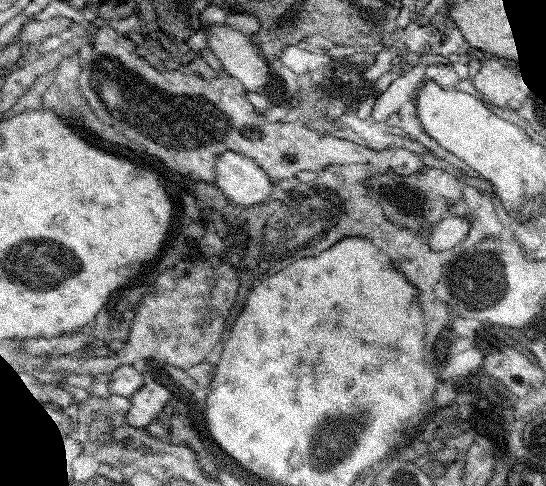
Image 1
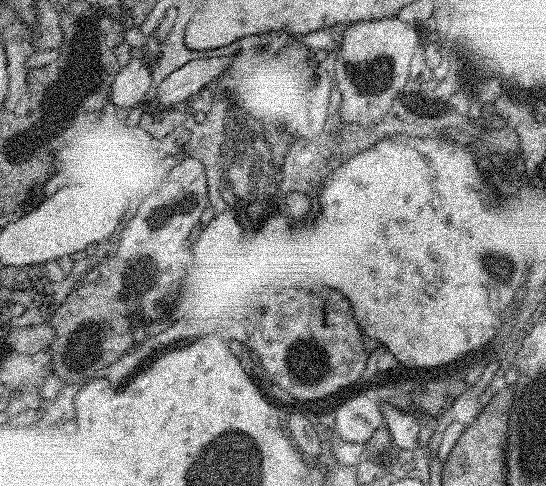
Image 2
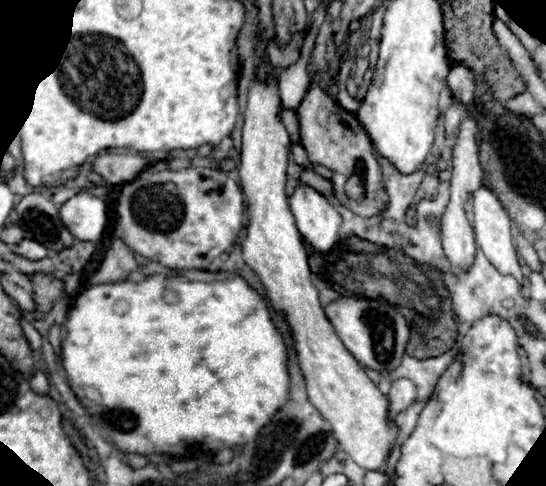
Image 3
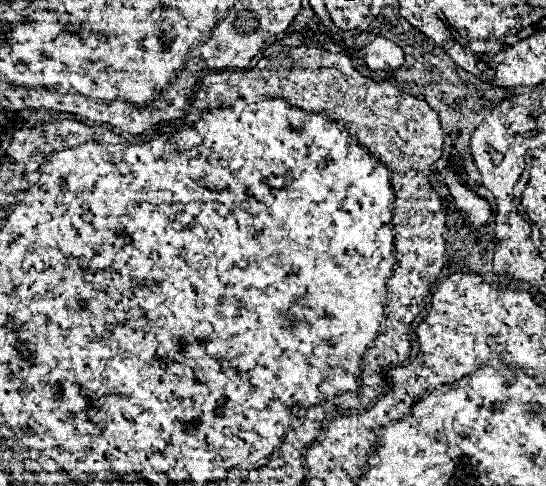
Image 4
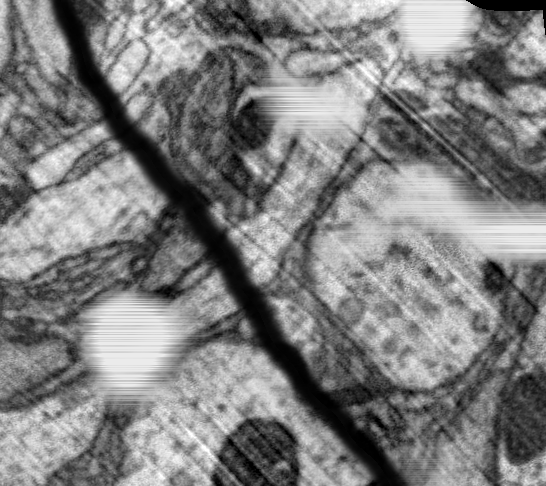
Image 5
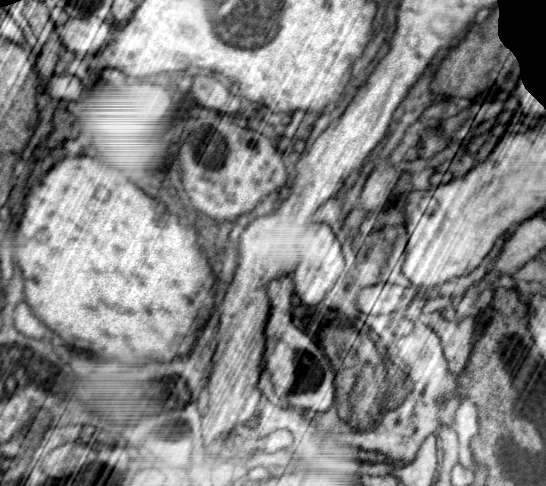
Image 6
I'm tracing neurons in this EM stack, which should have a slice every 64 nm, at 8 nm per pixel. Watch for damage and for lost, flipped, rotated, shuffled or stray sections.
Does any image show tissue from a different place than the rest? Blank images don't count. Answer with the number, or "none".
4

